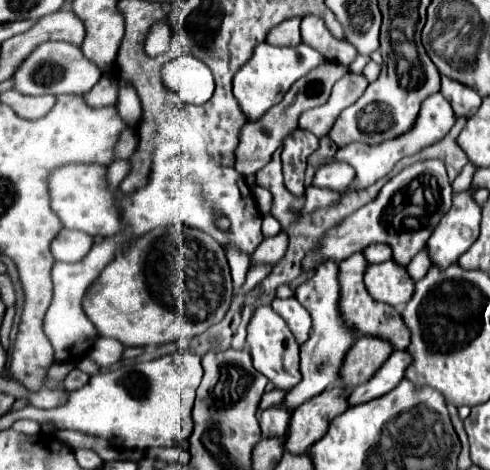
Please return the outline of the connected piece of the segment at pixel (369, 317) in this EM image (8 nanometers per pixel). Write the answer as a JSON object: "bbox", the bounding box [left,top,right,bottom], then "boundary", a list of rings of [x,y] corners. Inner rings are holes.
{"bbox":[338,252,410,350],"boundary":[[[362,252],[352,254],[350,258],[338,262],[338,284],[340,284],[340,300],[338,300],[338,308],[342,312],[342,322],[346,328],[362,334],[362,336],[378,336],[384,338],[392,344],[394,350],[406,350],[410,344],[410,334],[408,328],[402,322],[400,312],[396,312],[392,306],[376,302],[368,296],[366,286],[362,282],[364,276],[364,268],[366,268],[366,258],[362,256]]]}

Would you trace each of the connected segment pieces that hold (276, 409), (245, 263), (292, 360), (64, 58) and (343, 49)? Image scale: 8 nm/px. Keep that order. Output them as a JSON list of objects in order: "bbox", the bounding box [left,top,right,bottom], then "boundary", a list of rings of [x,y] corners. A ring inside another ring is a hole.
[{"bbox":[260,404,290,438],"boundary":[[[278,404],[278,406],[272,406],[268,410],[262,412],[260,416],[260,430],[262,430],[262,436],[268,438],[282,438],[286,434],[286,428],[288,428],[288,422],[290,422],[290,412]]]},{"bbox":[226,248,250,288],"boundary":[[[228,248],[226,252],[228,256],[228,264],[230,264],[230,270],[232,270],[232,280],[234,280],[234,286],[240,288],[246,280],[246,272],[250,268],[250,256],[248,254],[242,254],[242,252],[236,252],[234,248]]]},{"bbox":[246,306,300,390],"boundary":[[[258,306],[254,310],[254,318],[250,318],[248,326],[248,336],[246,336],[246,346],[250,350],[250,356],[254,360],[254,368],[264,374],[276,388],[292,390],[300,382],[300,346],[296,338],[290,334],[290,328],[278,314],[274,314],[272,306]]]},{"bbox":[12,40,100,96],"boundary":[[[50,40],[50,42],[38,44],[30,52],[30,56],[22,60],[12,80],[14,80],[14,90],[22,94],[54,94],[54,96],[86,94],[100,80],[100,70],[92,62],[88,62],[88,58],[84,58],[78,46]]]},{"bbox":[302,16,356,66],"boundary":[[[306,16],[302,20],[302,42],[314,46],[314,50],[318,50],[328,62],[346,66],[356,58],[354,46],[350,46],[346,40],[334,38],[324,26],[324,20],[316,16]]]}]

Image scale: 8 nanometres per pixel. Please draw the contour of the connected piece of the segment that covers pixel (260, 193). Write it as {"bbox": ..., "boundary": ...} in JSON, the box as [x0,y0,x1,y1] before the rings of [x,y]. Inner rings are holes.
{"bbox":[252,186,272,214],"boundary":[[[256,186],[256,188],[252,190],[252,194],[254,194],[254,200],[256,200],[260,212],[262,212],[262,214],[268,214],[268,212],[270,212],[270,202],[272,202],[270,192],[268,192],[266,188],[262,188],[262,186]]]}

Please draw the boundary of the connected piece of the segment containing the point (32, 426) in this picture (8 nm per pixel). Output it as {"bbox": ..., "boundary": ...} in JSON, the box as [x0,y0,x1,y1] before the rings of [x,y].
{"bbox":[12,420,40,434],"boundary":[[[18,420],[12,424],[12,428],[22,434],[38,434],[40,432],[40,424],[34,420]]]}

